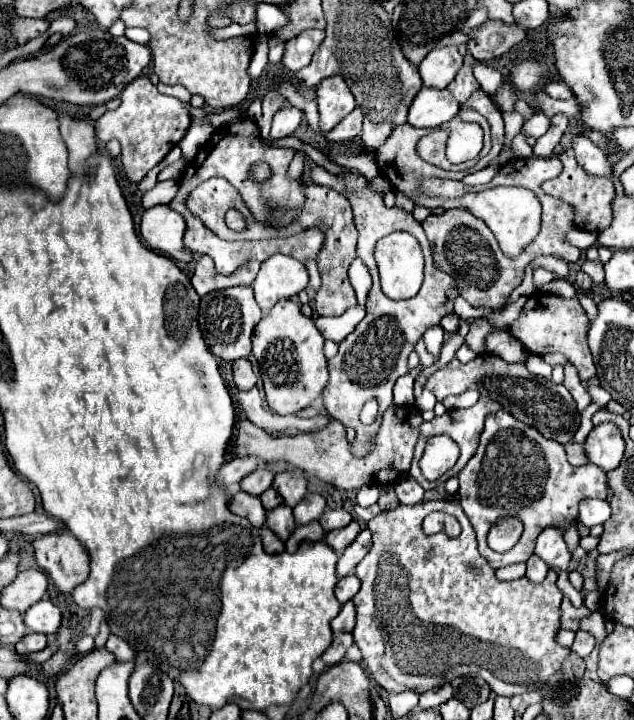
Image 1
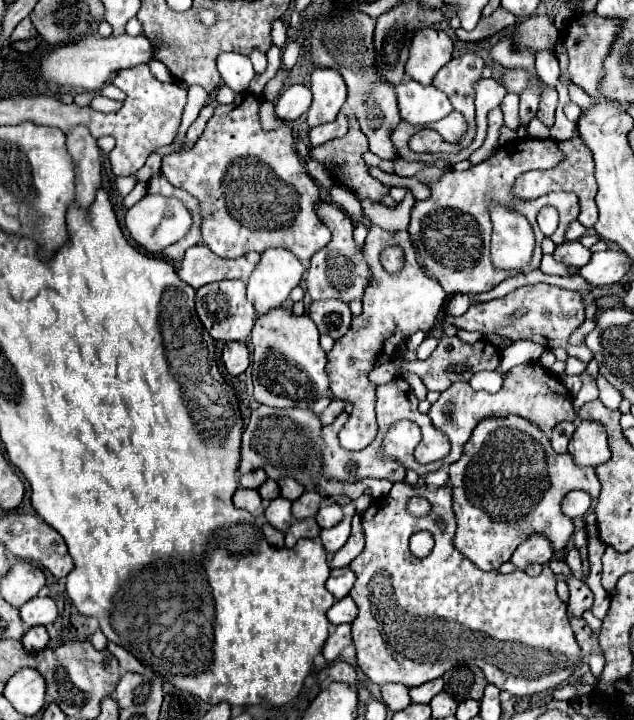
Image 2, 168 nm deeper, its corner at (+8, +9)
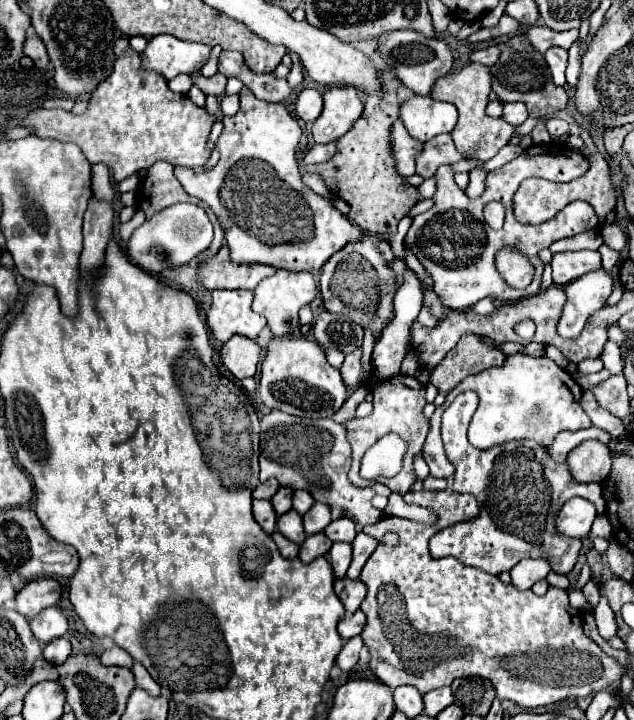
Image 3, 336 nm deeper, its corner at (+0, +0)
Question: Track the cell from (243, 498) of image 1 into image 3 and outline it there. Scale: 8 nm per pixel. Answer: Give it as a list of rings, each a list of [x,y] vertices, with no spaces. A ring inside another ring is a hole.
[[[254,499],[254,501],[252,501],[252,511],[254,511],[256,523],[258,523],[266,533],[272,533],[272,531],[276,529],[276,513],[274,513],[270,501],[258,501],[258,499]]]

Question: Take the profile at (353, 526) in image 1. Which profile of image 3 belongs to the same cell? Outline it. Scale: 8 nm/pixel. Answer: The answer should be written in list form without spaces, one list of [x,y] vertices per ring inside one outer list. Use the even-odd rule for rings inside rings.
[[[334,543],[330,549],[330,563],[336,577],[344,577],[346,569],[352,561],[352,545],[350,543]]]

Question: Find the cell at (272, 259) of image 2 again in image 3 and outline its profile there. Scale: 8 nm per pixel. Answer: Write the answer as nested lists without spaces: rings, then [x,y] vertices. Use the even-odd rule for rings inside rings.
[[[276,269],[276,273],[272,277],[266,277],[254,289],[252,309],[268,319],[268,327],[272,329],[274,335],[282,337],[282,335],[290,335],[292,331],[296,331],[296,327],[300,327],[298,311],[300,311],[300,307],[310,305],[314,297],[316,297],[316,281],[314,281],[312,273],[308,273],[308,271],[296,273],[296,271],[288,271],[288,269]]]

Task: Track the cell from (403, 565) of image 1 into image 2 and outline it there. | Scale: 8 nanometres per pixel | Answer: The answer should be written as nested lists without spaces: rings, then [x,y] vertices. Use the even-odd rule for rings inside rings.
[[[396,482],[388,496],[374,500],[372,506],[362,514],[362,526],[366,532],[366,548],[350,564],[350,570],[358,578],[350,596],[360,610],[352,622],[352,640],[358,652],[358,666],[374,684],[400,682],[408,688],[414,688],[440,678],[458,662],[474,662],[484,670],[488,682],[496,688],[514,696],[530,696],[556,688],[576,674],[576,664],[582,662],[582,650],[567,618],[566,604],[556,594],[556,576],[548,566],[544,566],[542,574],[536,578],[520,570],[510,574],[484,572],[464,558],[452,546],[456,518],[452,512],[450,486],[428,490],[426,486],[416,488],[406,482]],[[412,496],[426,498],[432,504],[432,512],[424,518],[410,516],[406,512],[406,502]],[[438,522],[444,522],[446,528],[442,530]],[[420,530],[432,532],[436,540],[436,548],[428,558],[416,558],[408,548],[410,536]],[[500,650],[508,650],[512,654],[504,656]]]

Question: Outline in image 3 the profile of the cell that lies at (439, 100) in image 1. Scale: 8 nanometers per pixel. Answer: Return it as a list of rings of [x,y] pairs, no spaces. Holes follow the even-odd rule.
[[[414,95],[402,103],[400,119],[414,139],[428,141],[440,133],[450,133],[456,127],[458,113],[452,103]]]

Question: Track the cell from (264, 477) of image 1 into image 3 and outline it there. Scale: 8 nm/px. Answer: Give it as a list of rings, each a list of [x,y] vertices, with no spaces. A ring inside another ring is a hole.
[[[268,479],[268,481],[260,483],[260,485],[252,491],[252,497],[254,497],[254,499],[272,499],[274,493],[278,491],[278,487],[280,487],[280,483],[278,483],[276,479]]]

